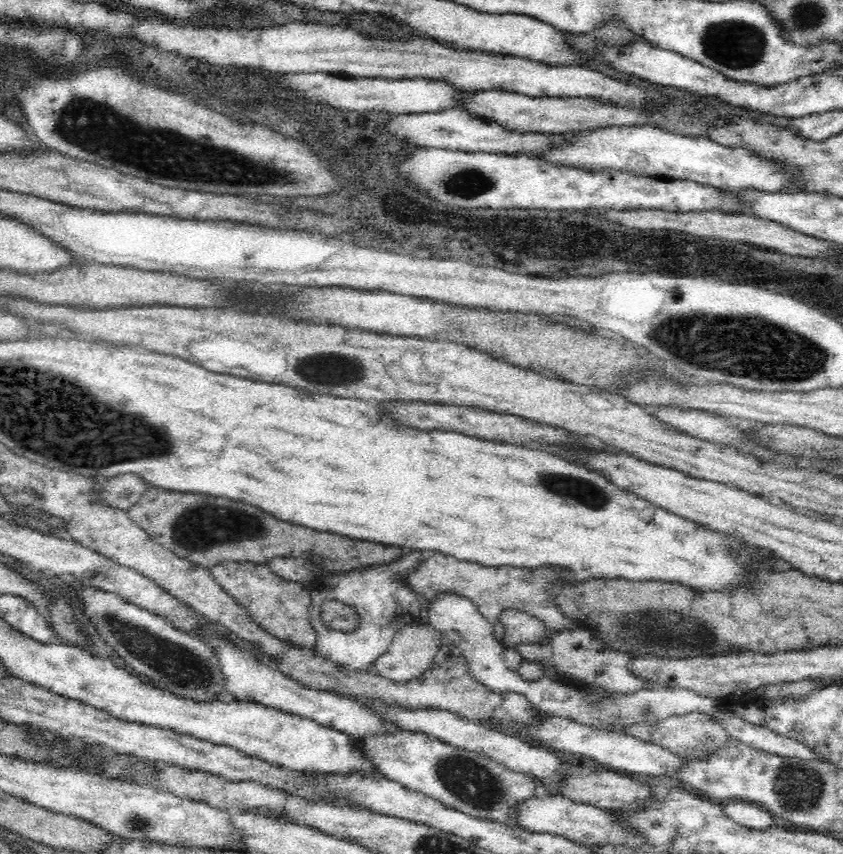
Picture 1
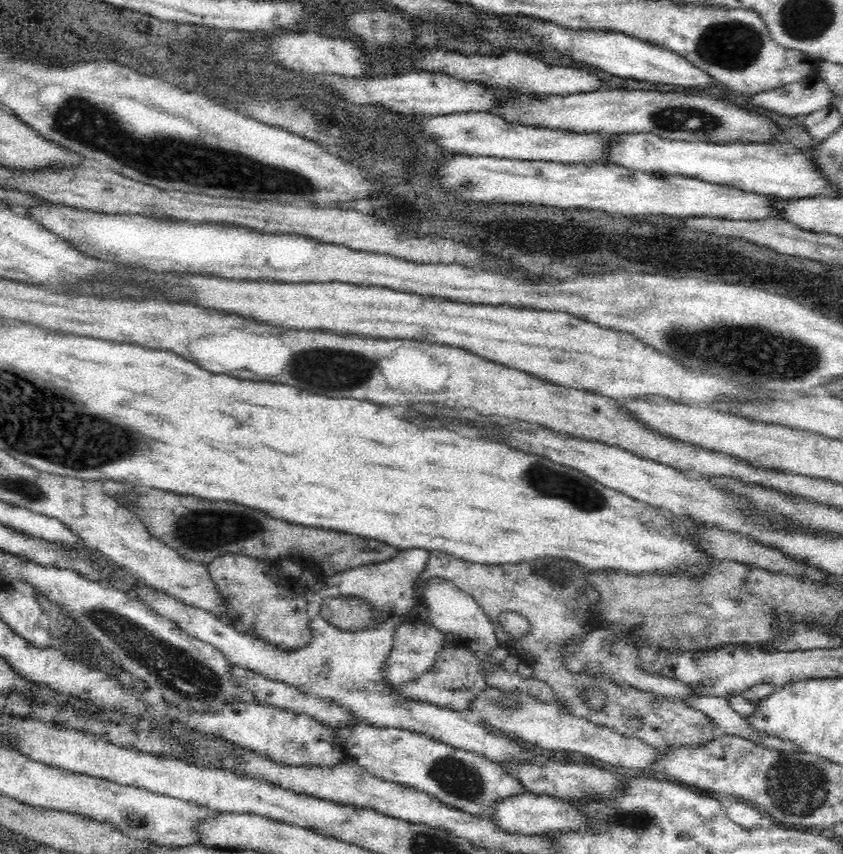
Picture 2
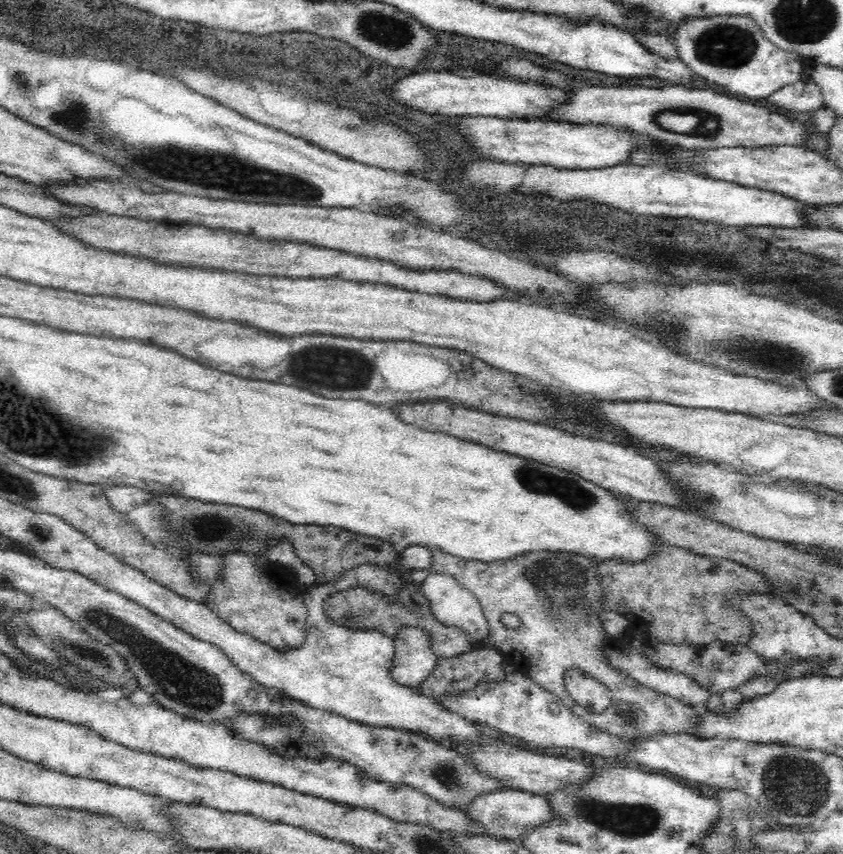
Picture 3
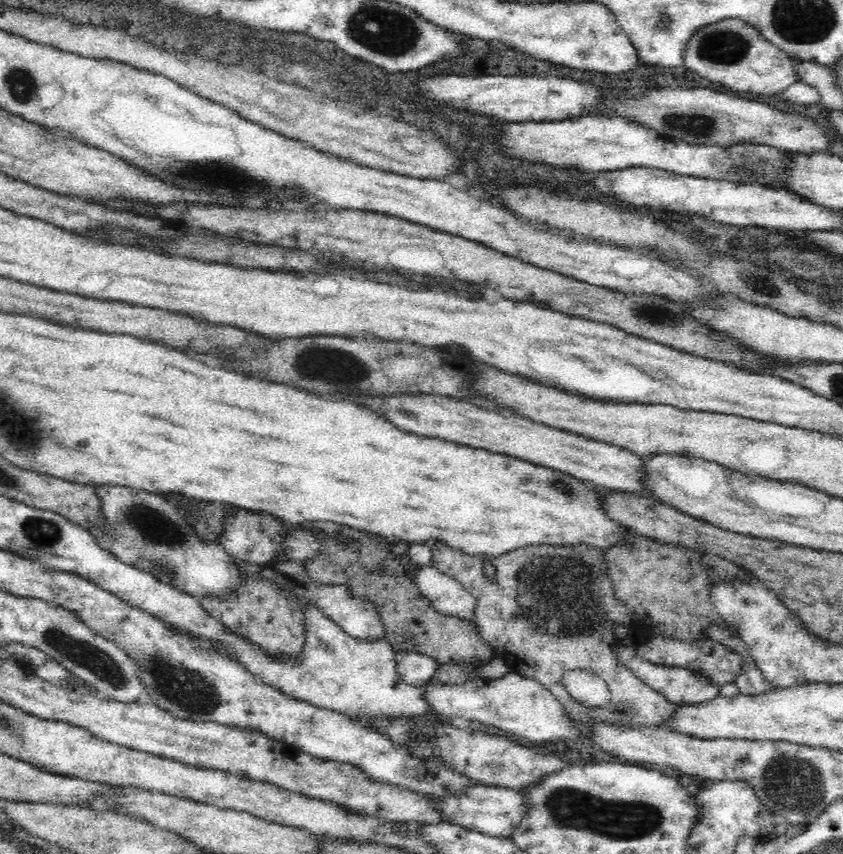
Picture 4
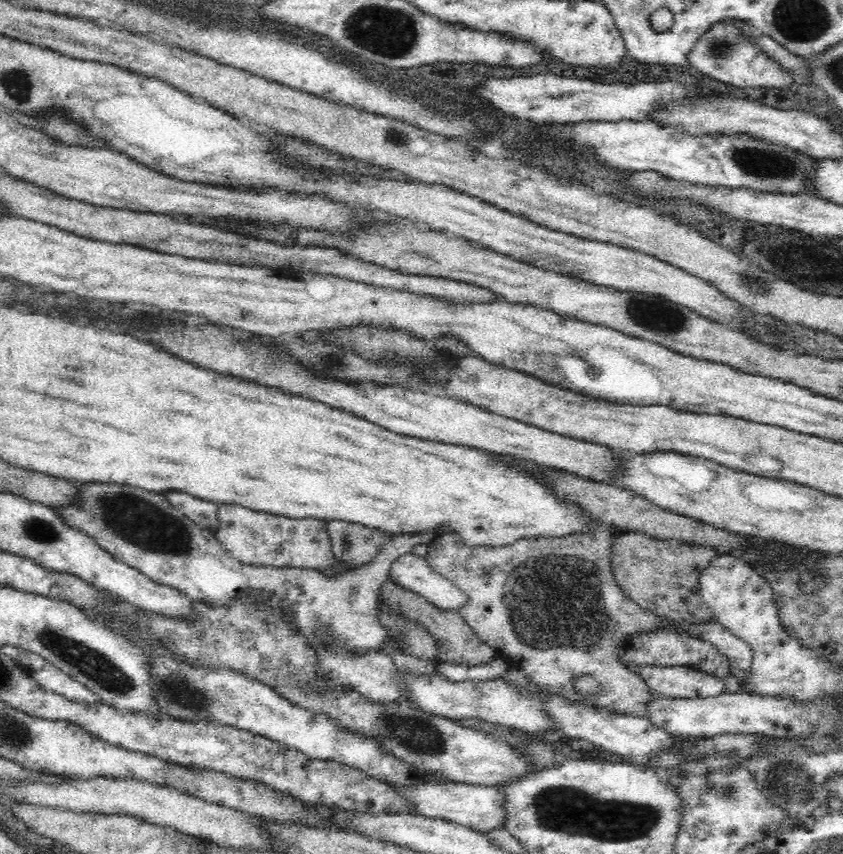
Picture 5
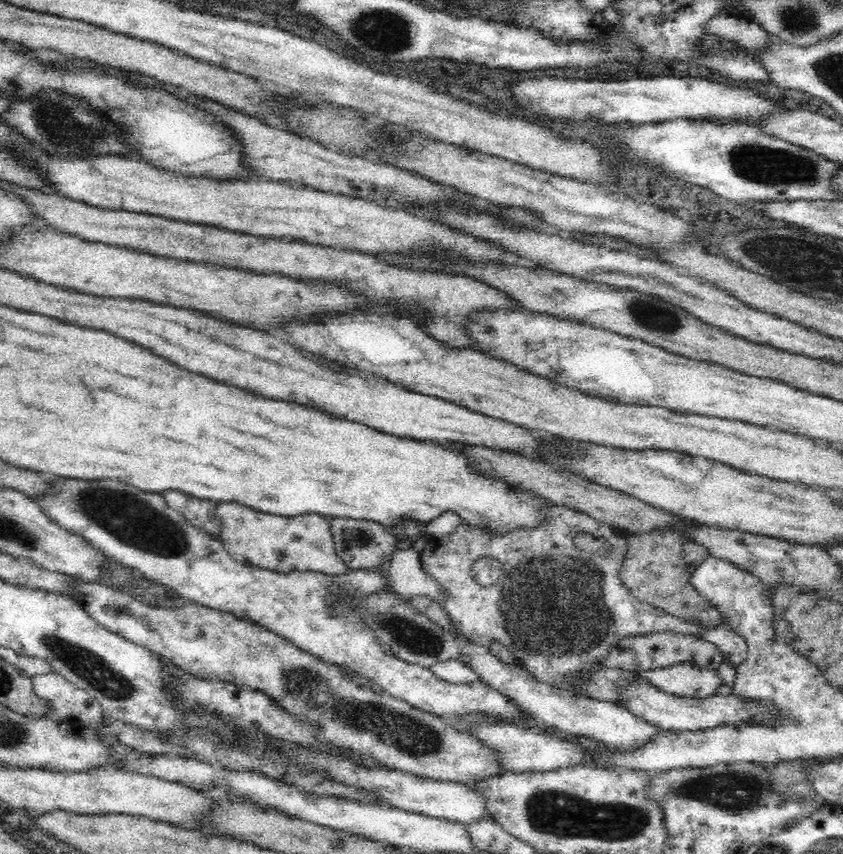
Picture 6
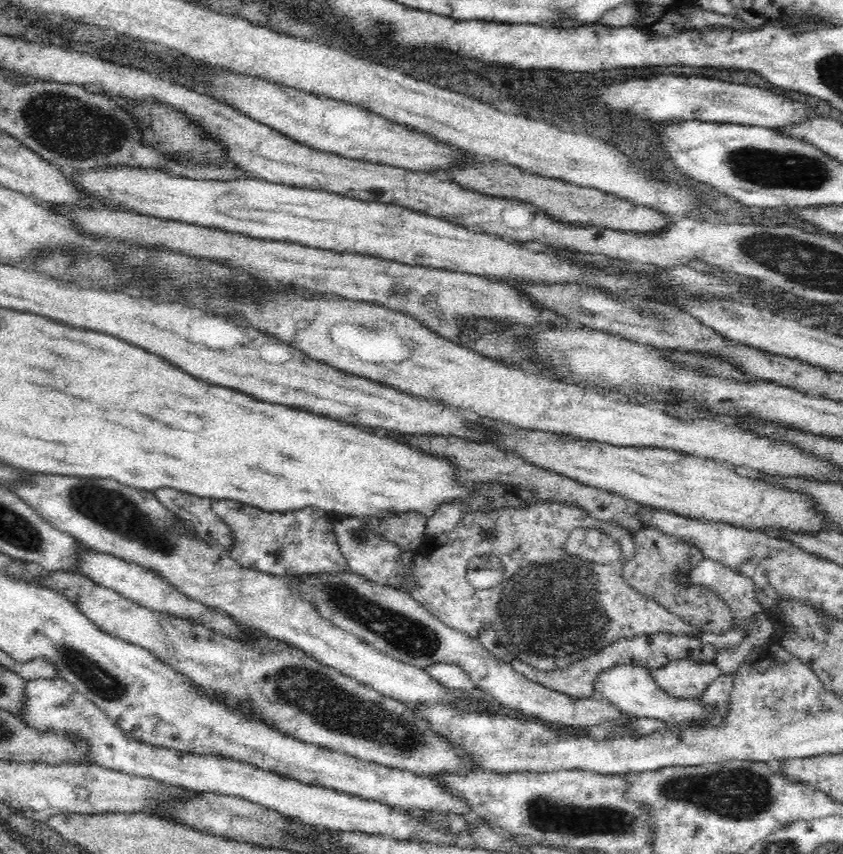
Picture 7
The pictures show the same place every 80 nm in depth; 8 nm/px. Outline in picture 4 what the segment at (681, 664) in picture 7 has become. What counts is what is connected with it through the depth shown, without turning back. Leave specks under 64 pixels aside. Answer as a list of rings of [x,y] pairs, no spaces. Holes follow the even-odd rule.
[[[620,644],[613,646],[615,648],[615,657],[626,667],[636,678],[642,680],[644,684],[650,686],[655,691],[662,693],[675,703],[702,704],[719,696],[719,686],[713,682],[698,676],[687,668],[670,668],[662,665],[655,665],[652,662],[636,654],[632,648],[620,648]]]

